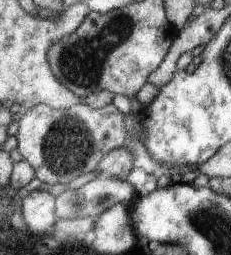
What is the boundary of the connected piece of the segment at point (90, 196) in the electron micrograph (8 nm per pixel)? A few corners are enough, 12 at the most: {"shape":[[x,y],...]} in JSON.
{"shape":[[100,177],[56,196],[65,220],[95,219],[131,205],[125,178]]}

